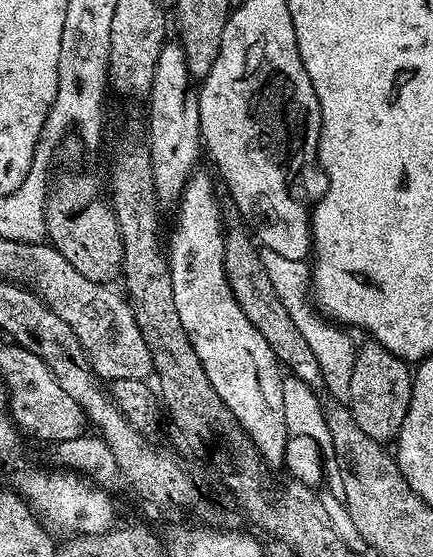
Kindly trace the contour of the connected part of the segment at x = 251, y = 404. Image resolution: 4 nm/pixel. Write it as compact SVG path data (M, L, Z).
M193 173L175 207L176 231L166 242L168 269L172 271L174 308L178 308L178 320L182 320L182 328L186 328L190 336L194 352L198 352L198 360L202 360L202 368L210 384L214 384L214 392L218 392L218 396L222 396L222 404L234 412L234 420L238 420L241 428L248 433L249 440L264 459L265 467L280 468L284 465L284 453L290 437L282 402L285 375L280 359L270 344L266 344L262 332L246 320L246 312L242 312L226 280L226 218L222 210L220 214L220 202L216 199L217 183L209 174Z

